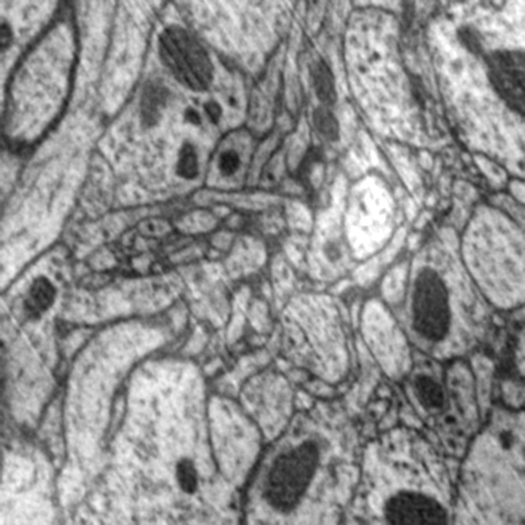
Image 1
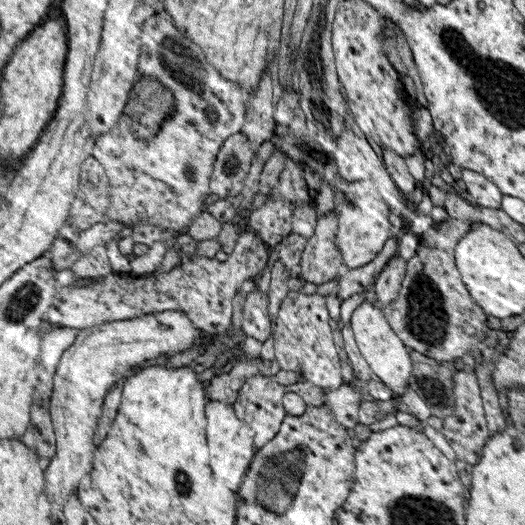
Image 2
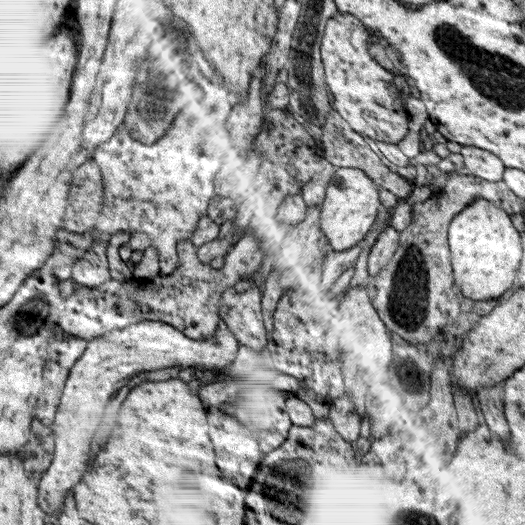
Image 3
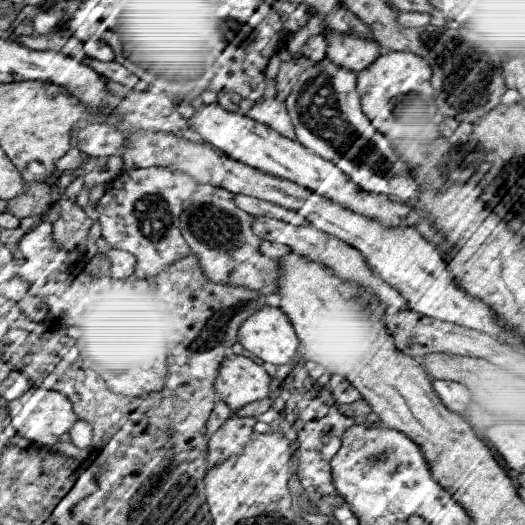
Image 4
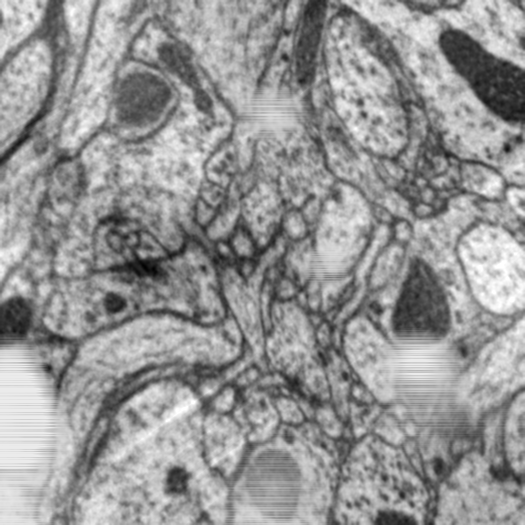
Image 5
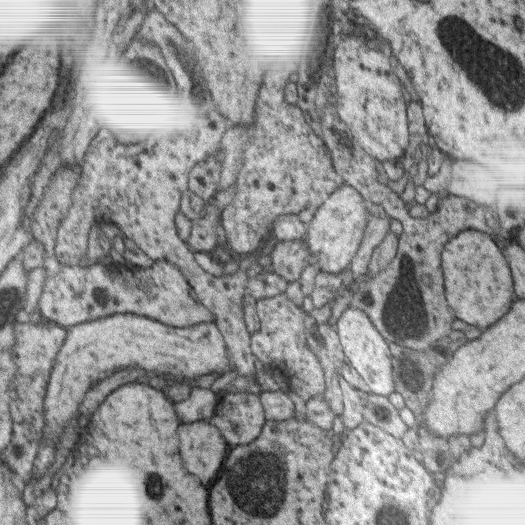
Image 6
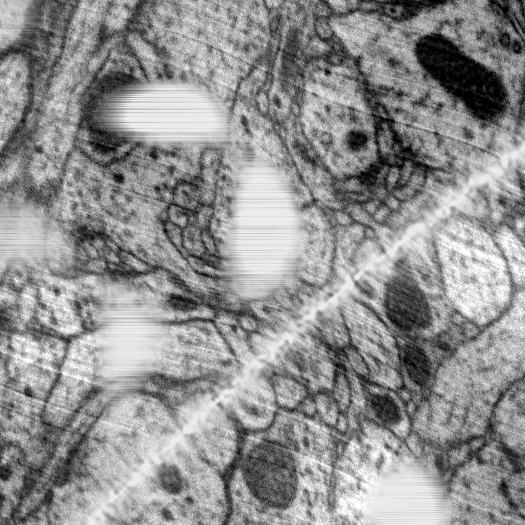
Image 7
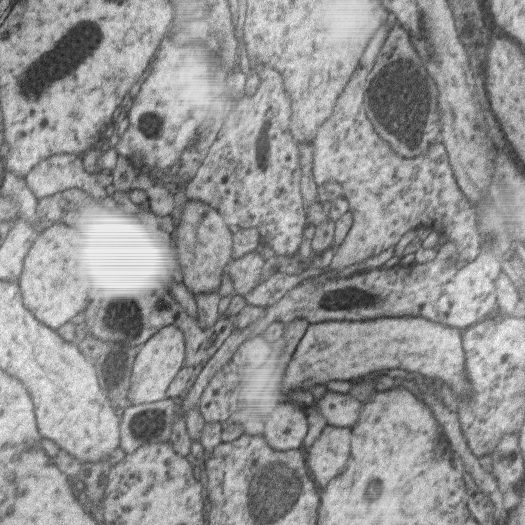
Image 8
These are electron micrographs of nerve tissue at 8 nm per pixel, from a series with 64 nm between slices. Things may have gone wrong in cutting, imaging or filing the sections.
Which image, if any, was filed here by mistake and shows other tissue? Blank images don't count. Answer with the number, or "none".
4

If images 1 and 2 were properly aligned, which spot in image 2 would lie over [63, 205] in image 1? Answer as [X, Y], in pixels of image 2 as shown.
[61, 214]

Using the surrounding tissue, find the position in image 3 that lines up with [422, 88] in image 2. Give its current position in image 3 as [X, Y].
[421, 83]

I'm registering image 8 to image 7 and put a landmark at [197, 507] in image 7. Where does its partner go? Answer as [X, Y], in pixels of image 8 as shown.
[343, 517]

